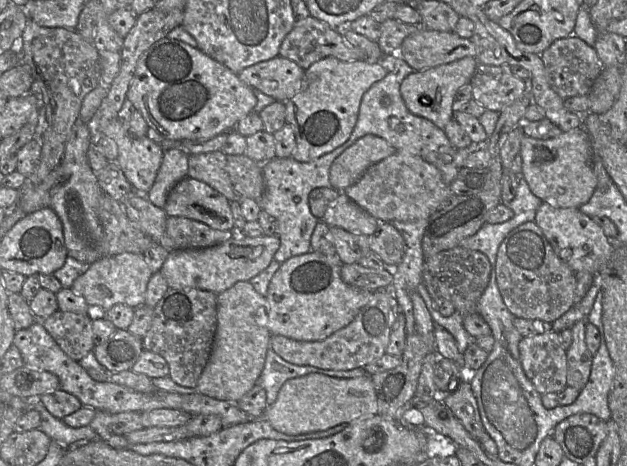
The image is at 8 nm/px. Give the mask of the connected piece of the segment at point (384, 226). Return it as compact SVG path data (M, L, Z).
M378 221L375 232L368 237L371 252L377 255L386 267L397 267L404 257L406 243L393 224Z

